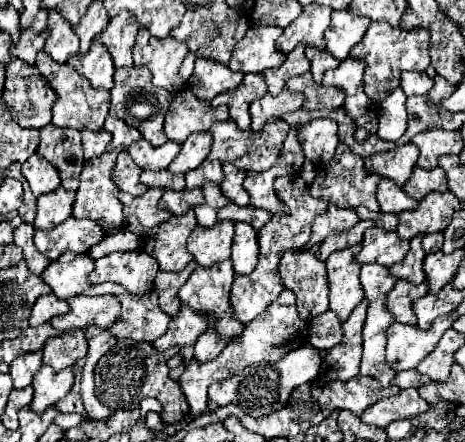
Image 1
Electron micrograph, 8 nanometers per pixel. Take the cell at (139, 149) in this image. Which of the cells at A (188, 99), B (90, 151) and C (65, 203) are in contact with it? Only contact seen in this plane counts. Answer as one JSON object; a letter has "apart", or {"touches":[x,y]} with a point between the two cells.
{"A":{"touches":[175,141]},"B":"apart","C":"apart"}

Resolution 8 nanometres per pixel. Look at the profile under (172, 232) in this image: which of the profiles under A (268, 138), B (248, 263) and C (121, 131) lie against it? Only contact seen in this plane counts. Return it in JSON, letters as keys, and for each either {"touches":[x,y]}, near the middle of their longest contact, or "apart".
{"A":"apart","B":"apart","C":"apart"}

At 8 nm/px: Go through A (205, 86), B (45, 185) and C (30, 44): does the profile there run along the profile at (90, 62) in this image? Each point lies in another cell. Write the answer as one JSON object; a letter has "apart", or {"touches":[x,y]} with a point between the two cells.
{"A":"apart","B":"apart","C":"apart"}

